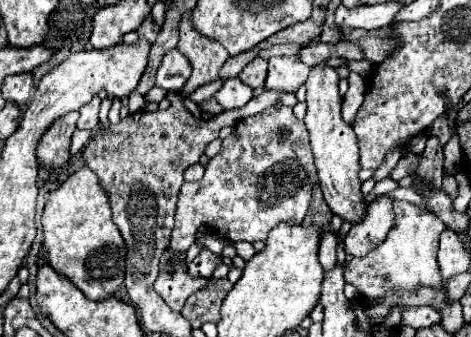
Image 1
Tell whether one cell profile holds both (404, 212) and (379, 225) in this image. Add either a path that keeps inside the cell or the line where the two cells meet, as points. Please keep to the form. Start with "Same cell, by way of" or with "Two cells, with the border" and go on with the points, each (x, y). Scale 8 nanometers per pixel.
Two cells, with the border (354, 257), (366, 256), (371, 250), (379, 246), (381, 242), (385, 241), (389, 230), (394, 224), (394, 200)

